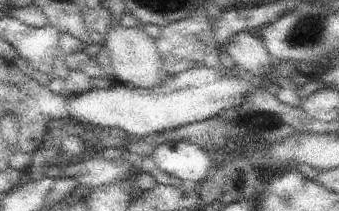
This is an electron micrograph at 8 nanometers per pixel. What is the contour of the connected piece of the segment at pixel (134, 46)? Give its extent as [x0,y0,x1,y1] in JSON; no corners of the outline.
[103,22,174,89]

